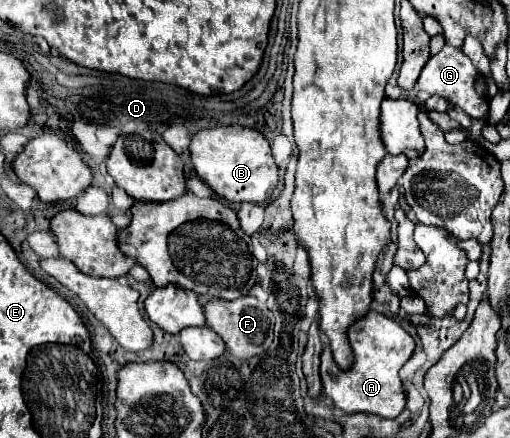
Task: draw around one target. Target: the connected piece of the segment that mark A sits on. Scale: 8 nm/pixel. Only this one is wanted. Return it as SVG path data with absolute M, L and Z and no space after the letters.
M369 311L349 329L349 343L355 353L353 371L341 371L333 357L329 345L323 347L321 355L321 381L325 383L325 395L333 405L345 413L375 413L381 417L395 419L407 403L407 393L399 377L401 367L409 361L415 349L413 337L393 319Z

